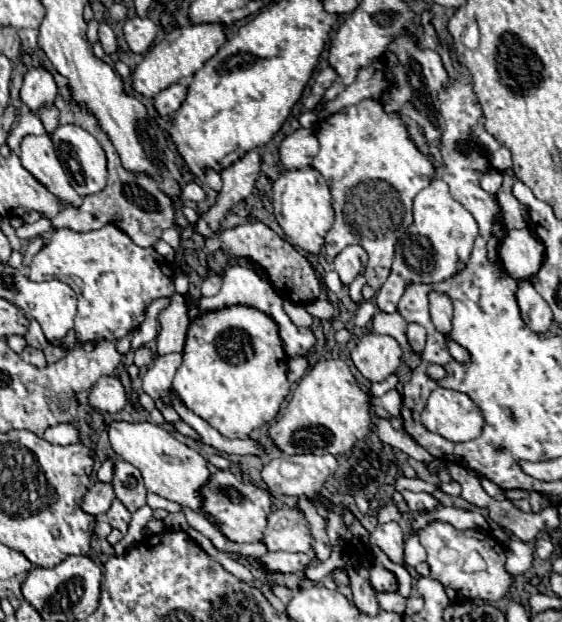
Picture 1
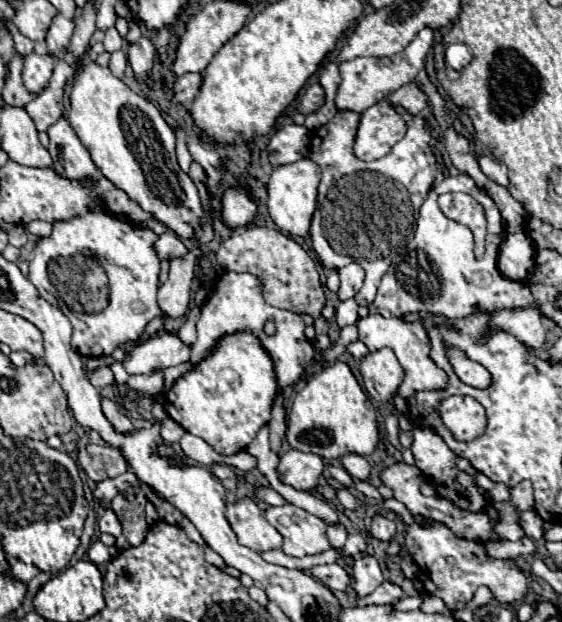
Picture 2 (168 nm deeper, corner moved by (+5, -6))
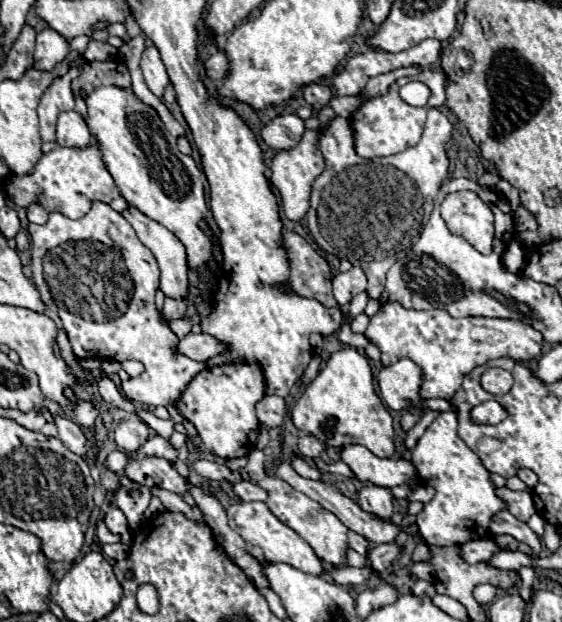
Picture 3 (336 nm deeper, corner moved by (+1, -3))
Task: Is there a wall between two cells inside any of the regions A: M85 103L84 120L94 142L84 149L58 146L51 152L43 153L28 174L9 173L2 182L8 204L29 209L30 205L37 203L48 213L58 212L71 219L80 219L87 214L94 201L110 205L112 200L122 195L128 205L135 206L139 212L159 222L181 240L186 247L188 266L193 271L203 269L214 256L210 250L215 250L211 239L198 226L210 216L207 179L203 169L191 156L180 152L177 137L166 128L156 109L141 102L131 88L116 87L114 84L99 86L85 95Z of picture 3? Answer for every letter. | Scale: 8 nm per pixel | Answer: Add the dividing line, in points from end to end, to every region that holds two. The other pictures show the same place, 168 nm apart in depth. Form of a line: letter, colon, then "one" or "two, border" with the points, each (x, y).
A: two, border (94, 142), (99, 149), (101, 160), (120, 195)

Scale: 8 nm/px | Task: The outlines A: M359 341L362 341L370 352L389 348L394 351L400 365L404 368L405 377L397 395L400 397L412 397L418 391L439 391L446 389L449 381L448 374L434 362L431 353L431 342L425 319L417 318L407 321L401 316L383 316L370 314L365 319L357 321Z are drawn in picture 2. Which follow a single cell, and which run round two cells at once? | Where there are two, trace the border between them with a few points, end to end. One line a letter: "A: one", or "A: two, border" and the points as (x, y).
A: one

